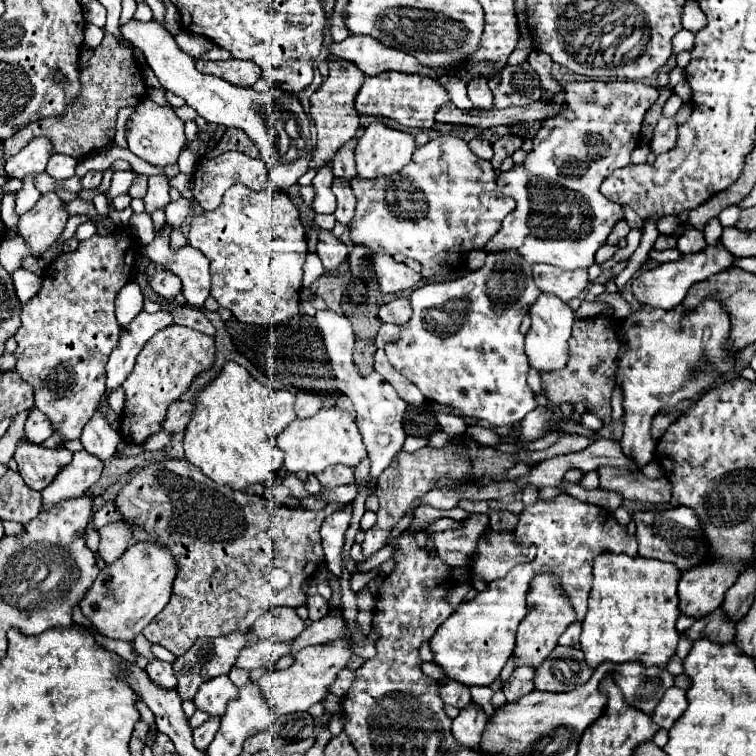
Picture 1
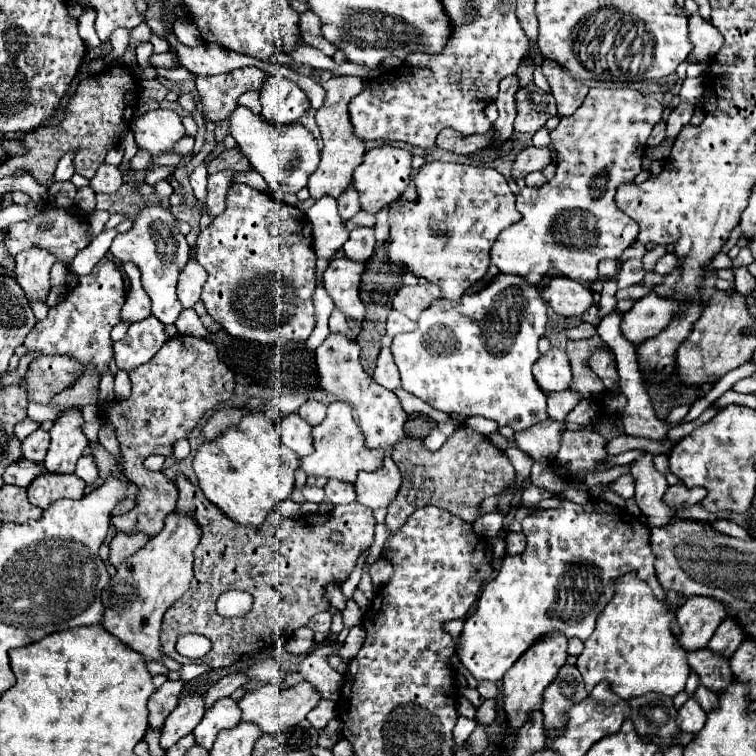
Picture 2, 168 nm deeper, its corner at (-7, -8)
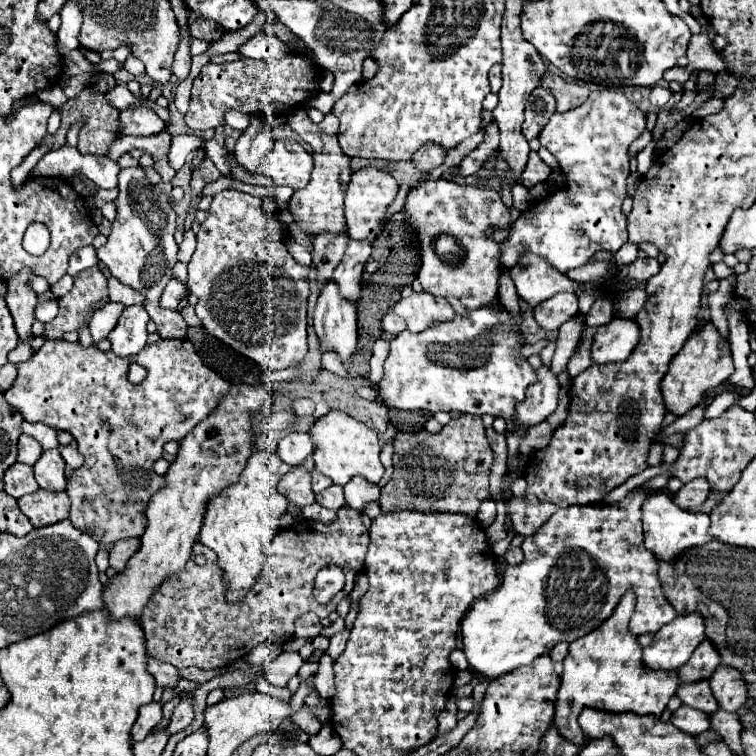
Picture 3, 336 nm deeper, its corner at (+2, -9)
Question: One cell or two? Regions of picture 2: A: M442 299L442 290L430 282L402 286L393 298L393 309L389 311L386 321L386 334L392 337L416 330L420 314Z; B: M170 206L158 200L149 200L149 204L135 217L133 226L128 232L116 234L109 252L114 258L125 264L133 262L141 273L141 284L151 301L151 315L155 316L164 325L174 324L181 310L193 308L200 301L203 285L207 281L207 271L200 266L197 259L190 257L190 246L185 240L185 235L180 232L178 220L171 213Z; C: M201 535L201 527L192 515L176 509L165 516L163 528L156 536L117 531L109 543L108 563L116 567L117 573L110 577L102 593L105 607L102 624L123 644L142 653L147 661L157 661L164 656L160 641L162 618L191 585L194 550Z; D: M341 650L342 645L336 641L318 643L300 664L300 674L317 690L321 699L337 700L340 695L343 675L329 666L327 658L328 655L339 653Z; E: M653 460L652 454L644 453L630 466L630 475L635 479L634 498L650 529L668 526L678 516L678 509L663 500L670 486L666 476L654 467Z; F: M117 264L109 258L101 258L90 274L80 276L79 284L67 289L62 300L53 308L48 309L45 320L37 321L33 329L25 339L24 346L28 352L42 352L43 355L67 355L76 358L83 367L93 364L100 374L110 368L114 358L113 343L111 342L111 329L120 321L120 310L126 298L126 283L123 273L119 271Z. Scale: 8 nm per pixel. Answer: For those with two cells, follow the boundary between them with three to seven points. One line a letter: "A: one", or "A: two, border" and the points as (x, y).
A: two, border (393, 309), (404, 313), (416, 322)
B: two, border (190, 257), (178, 274), (175, 286), (178, 300), (184, 308)
C: two, border (150, 537), (144, 545), (126, 557), (116, 567)
D: one
E: one
F: one

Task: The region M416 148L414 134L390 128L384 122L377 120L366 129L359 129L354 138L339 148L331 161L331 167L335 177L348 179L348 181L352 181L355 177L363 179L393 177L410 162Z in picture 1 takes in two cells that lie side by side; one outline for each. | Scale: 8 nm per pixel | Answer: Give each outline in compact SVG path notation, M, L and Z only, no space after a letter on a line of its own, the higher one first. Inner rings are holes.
M380 120L373 121L370 126L363 129L355 149L357 178L373 179L397 175L400 169L410 162L416 148L414 134L390 128Z
M359 129L357 135L345 142L334 155L331 167L335 177L348 179L348 181L352 181L352 178L357 177L355 149L361 133L363 133L363 129Z

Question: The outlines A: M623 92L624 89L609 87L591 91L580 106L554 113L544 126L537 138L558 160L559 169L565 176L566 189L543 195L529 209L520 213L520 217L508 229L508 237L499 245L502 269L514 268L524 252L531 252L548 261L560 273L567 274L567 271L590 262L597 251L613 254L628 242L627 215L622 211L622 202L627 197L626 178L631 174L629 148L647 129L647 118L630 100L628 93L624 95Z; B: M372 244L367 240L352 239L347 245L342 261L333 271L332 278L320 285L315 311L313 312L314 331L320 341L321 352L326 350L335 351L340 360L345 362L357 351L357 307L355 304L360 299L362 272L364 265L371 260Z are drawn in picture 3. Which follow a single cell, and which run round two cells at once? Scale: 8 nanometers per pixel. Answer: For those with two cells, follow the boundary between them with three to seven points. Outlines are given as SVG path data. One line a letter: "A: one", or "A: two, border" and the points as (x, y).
A: one
B: two, border (331, 279), (338, 286), (339, 293), (354, 304)

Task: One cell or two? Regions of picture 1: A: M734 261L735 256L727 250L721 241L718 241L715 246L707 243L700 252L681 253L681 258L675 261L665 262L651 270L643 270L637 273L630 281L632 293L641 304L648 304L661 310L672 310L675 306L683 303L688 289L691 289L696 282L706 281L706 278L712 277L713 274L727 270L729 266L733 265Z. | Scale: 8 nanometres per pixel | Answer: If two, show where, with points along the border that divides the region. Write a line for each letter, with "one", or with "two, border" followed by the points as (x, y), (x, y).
A: one

